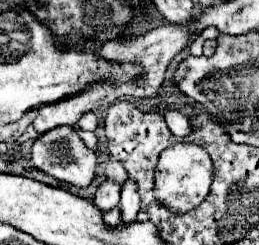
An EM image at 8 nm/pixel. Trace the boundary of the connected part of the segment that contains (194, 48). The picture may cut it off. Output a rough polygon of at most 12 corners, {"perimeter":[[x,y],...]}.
{"perimeter":[[214,27],[206,28],[190,45],[191,55],[201,56],[202,47],[208,38],[206,32],[216,30]]}

